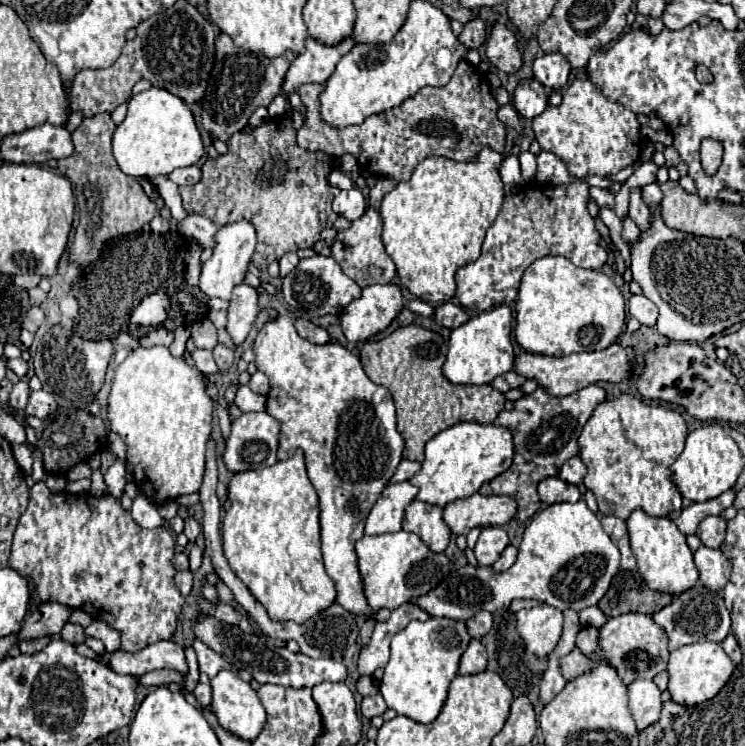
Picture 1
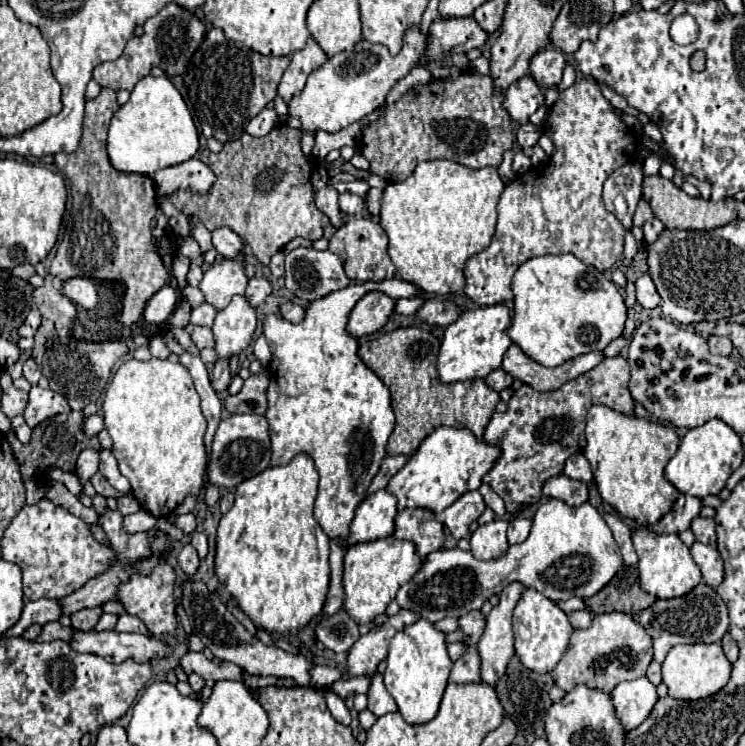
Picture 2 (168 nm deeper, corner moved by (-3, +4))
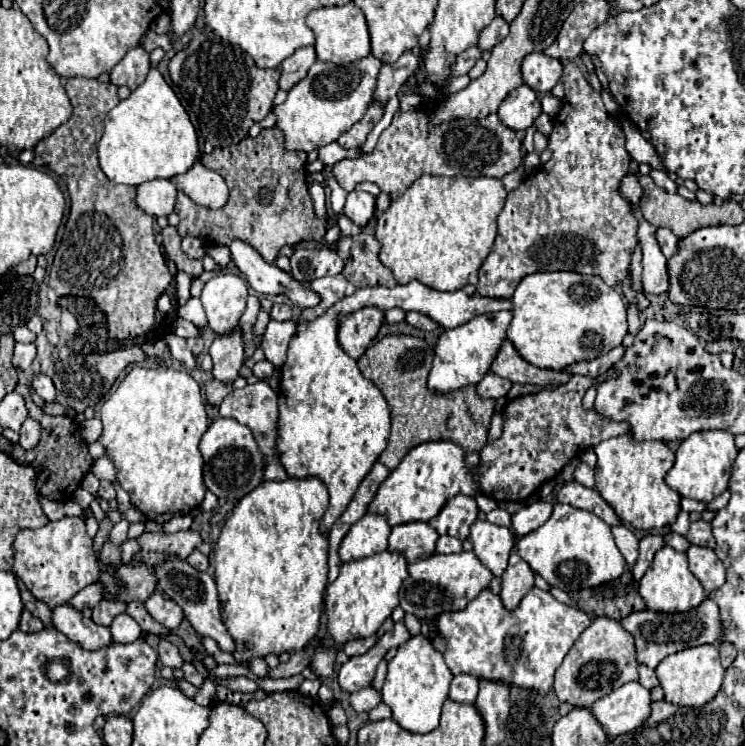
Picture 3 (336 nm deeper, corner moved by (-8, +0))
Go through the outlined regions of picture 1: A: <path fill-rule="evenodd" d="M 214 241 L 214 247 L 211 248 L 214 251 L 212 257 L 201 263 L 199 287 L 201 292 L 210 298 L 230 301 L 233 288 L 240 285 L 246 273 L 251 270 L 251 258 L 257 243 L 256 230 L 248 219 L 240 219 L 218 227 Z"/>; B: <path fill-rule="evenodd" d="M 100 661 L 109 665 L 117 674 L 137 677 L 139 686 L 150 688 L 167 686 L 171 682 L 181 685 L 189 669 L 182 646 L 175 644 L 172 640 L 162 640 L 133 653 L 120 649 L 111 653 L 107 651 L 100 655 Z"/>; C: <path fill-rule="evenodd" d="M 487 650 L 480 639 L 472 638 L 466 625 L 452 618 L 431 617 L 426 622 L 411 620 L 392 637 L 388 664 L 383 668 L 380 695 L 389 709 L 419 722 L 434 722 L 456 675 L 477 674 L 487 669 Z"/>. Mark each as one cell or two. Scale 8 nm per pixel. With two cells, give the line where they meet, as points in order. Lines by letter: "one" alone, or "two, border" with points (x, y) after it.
A: one
B: two, border (137, 677), (147, 671), (161, 668), (173, 669), (184, 677)
C: two, border (473, 638), (461, 654), (458, 668), (459, 673)

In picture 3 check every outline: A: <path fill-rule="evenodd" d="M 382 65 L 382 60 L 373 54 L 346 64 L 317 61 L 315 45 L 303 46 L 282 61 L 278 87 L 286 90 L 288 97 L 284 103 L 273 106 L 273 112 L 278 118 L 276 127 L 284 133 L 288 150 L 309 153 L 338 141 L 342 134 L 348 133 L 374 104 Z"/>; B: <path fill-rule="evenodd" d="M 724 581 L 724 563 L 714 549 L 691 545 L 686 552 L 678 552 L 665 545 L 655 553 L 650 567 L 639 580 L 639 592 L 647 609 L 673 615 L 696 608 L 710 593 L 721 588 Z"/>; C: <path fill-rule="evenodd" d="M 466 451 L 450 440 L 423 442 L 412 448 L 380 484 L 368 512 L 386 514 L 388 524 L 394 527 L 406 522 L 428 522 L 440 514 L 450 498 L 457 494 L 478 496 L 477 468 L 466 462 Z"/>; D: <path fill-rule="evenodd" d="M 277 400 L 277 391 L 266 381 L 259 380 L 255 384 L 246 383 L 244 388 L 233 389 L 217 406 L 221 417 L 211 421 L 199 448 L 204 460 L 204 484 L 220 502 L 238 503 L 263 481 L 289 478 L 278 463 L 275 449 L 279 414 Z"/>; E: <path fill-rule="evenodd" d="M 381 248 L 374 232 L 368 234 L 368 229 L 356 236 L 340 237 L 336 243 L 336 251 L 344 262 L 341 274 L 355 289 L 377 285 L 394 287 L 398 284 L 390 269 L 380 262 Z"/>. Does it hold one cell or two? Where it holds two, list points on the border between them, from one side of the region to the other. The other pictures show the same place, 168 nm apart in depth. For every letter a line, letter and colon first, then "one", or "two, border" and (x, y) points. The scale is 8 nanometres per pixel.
A: two, border (317, 61), (309, 68), (304, 77), (287, 92)
B: two, border (685, 552), (691, 573), (700, 582), (707, 595)
C: one
D: two, border (221, 417), (232, 417), (252, 432), (257, 446), (266, 459), (263, 480)
E: one

